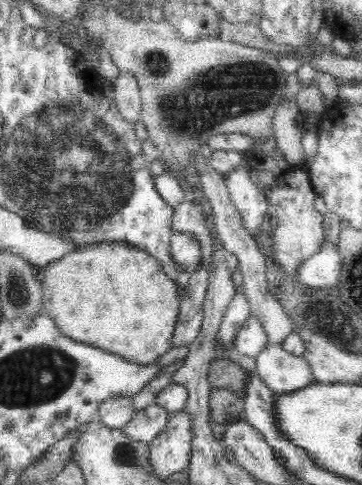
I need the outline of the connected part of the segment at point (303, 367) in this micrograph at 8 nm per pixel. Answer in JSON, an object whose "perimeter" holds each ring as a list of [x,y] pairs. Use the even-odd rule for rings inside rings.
{"perimeter":[[[267,344],[255,359],[257,375],[276,394],[316,382],[308,360],[286,352],[281,344]]]}

